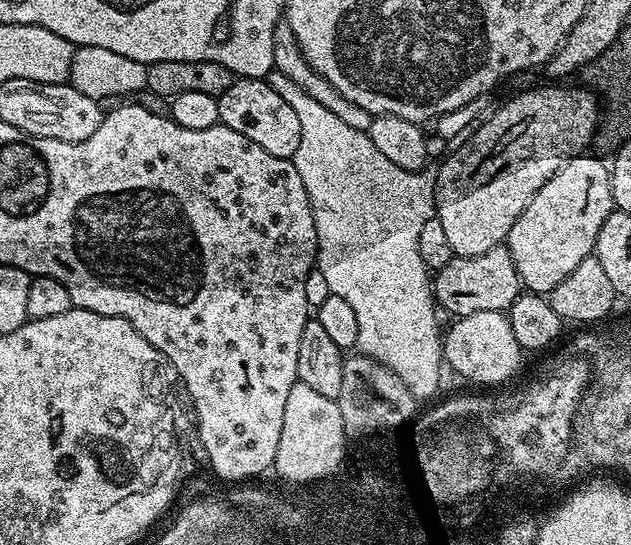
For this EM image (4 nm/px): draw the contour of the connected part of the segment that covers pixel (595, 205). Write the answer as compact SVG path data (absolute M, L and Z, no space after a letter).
M580 156L566 162L545 184L545 188L541 188L541 192L537 192L537 196L529 200L529 208L521 212L517 224L513 224L509 232L505 245L515 262L520 283L532 294L550 294L558 282L565 280L565 276L569 276L569 272L573 272L573 268L581 264L581 260L592 257L601 224L605 224L605 220L615 209L608 163L599 156L587 157Z

